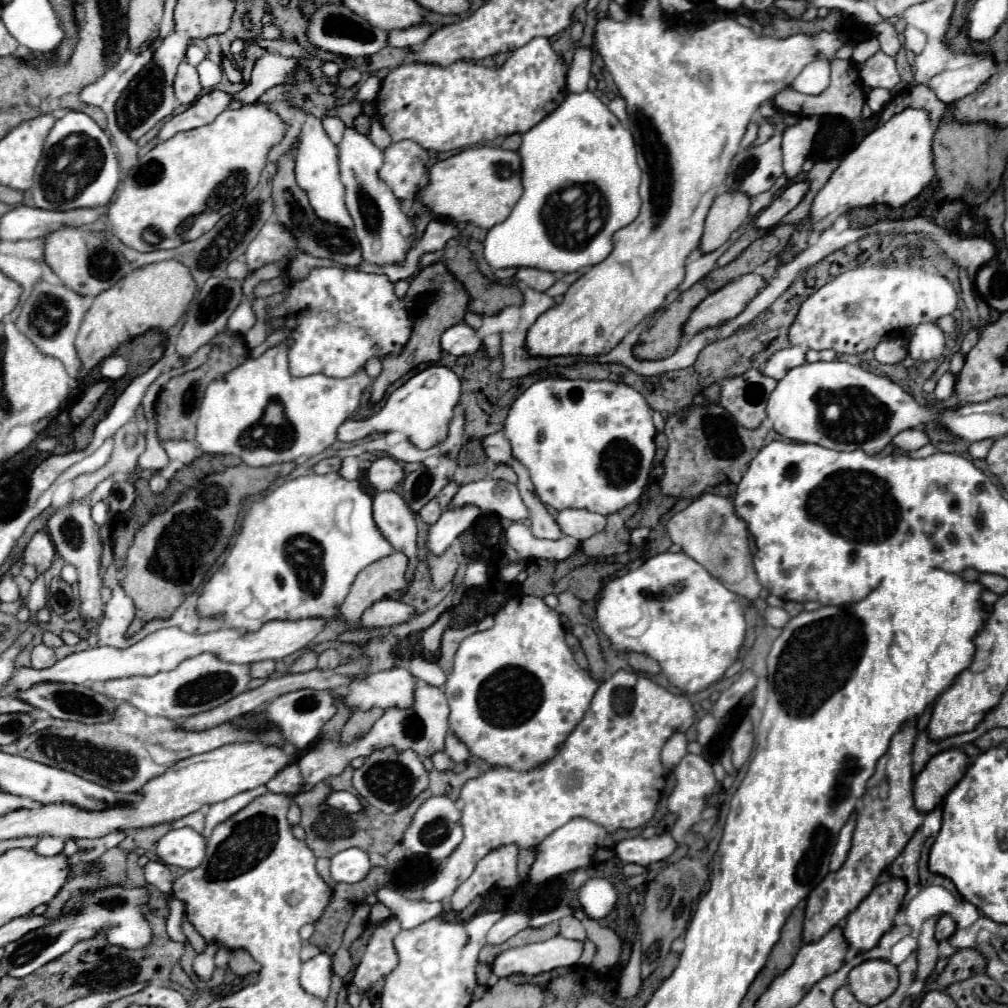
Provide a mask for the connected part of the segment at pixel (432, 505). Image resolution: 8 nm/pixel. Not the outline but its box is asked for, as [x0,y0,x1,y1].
[419,498,443,524]

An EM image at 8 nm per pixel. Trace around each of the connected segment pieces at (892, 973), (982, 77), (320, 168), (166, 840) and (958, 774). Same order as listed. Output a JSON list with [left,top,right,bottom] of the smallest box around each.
[[849,960,897,1006],[929,54,997,104],[295,116,353,228],[155,828,207,870],[913,748,969,812]]

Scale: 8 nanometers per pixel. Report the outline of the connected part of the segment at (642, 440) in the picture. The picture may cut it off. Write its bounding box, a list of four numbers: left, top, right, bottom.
[505,378,657,516]

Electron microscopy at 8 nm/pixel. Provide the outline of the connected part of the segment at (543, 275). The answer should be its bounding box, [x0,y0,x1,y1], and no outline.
[515,268,555,292]

